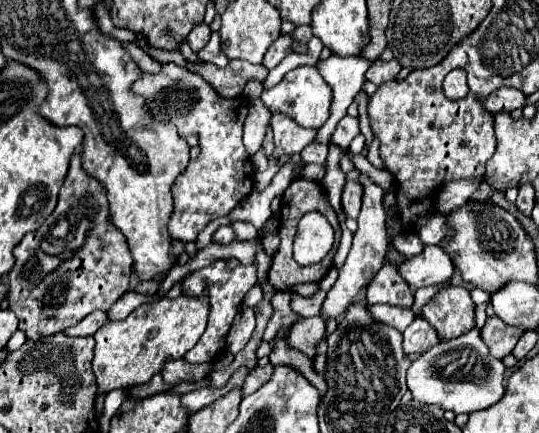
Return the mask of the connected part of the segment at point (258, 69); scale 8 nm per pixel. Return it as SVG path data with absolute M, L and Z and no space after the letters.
M231 60L227 68L217 68L215 64L209 62L187 62L191 72L201 74L217 92L231 96L243 94L243 88L249 80L259 80L265 82L267 78L267 68L263 64L247 64L245 60Z

